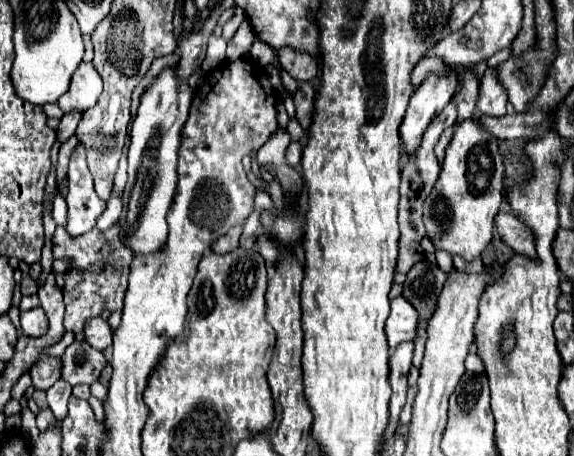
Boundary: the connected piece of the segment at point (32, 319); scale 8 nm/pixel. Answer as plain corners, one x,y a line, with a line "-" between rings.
37,306
33,310
27,310
27,312
21,312
21,330
23,330
23,334
33,336
33,338
47,334
49,320
47,320
41,306

